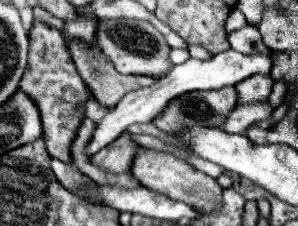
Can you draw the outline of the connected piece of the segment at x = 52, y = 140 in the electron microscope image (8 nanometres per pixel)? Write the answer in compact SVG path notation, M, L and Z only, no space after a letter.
M34 22L30 28L30 50L28 50L28 64L24 76L20 80L20 88L32 96L40 104L40 116L44 124L44 140L48 154L64 164L72 166L72 142L76 132L86 118L86 102L88 102L88 88L84 80L78 76L68 46L56 28L50 28L44 22Z

